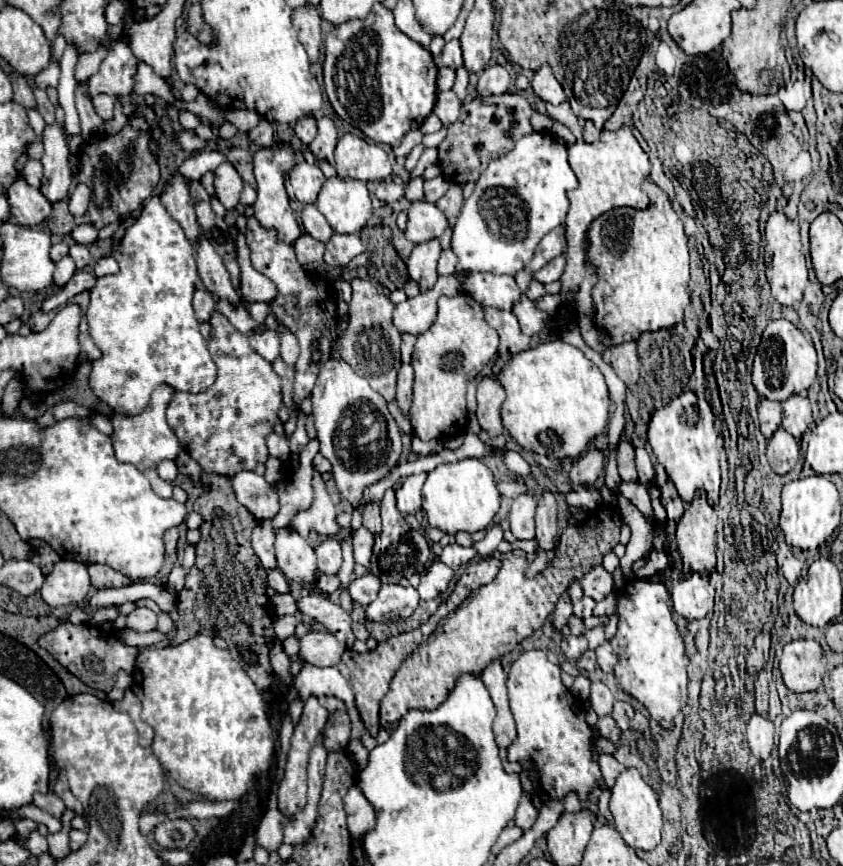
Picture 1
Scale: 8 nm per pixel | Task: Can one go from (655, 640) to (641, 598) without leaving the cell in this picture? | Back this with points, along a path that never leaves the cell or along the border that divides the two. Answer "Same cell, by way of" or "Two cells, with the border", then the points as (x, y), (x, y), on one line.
Same cell, by way of (641, 623)

